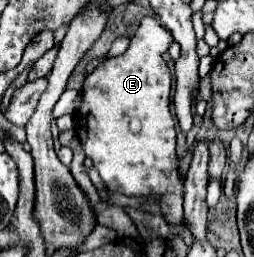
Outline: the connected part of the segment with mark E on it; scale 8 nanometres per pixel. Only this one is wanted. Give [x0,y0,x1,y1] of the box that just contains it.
[74,16,184,226]

